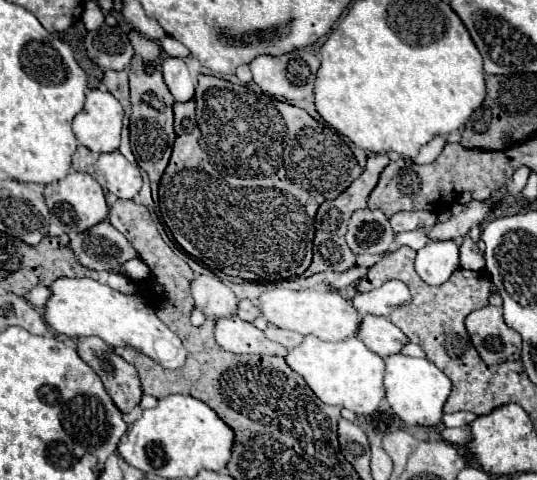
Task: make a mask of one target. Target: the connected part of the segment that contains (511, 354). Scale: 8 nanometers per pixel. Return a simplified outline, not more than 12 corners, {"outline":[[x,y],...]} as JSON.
{"outline":[[501,307],[467,315],[467,333],[487,365],[521,359],[521,337]]}

